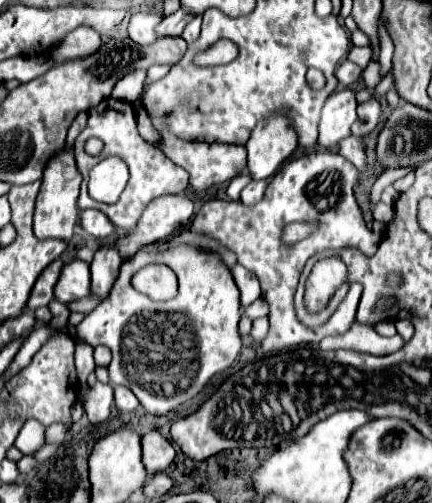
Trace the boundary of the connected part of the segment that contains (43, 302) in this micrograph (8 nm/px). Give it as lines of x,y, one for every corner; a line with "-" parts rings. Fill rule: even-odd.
56,260
46,266
44,274
36,280
36,286
32,288
32,302
28,302
28,310
36,310
40,306
48,306
54,300
54,286
60,278
64,262

